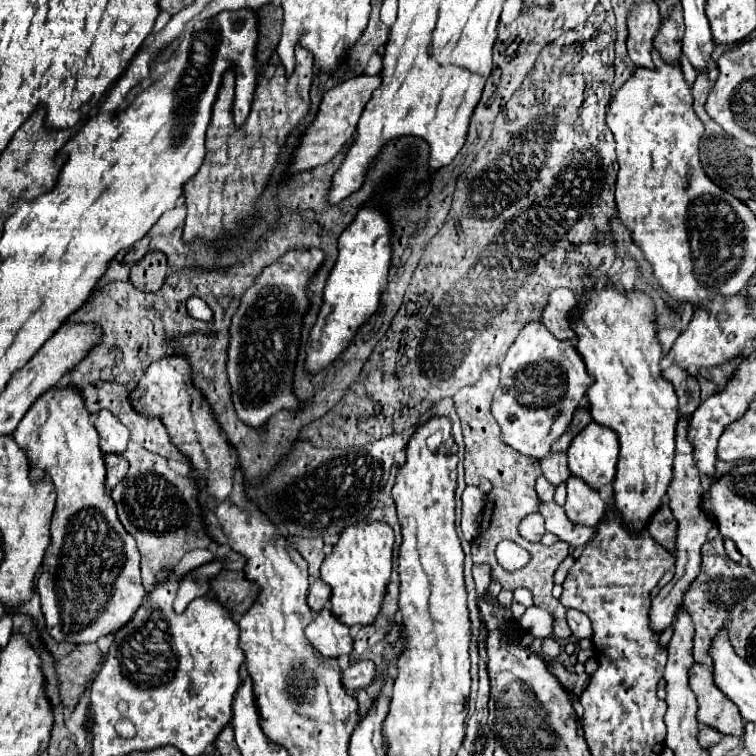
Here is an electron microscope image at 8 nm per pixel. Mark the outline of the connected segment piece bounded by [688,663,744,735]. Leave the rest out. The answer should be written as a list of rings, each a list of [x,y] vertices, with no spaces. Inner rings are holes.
[[[700,663],[690,667],[688,675],[690,689],[698,699],[698,721],[710,725],[724,735],[742,735],[744,721],[738,713],[738,707],[716,687],[714,675]]]

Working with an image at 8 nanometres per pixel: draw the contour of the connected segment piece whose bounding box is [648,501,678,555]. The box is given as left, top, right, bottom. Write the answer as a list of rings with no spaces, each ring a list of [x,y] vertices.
[[[668,501],[662,503],[660,511],[656,511],[656,515],[652,515],[650,519],[650,525],[648,525],[648,533],[666,549],[670,551],[672,555],[676,553],[676,533],[678,533],[678,523],[676,519],[670,519],[672,517],[670,509],[668,509]]]

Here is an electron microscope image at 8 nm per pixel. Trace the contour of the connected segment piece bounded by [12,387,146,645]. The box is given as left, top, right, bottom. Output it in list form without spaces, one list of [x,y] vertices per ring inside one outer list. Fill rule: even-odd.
[[[52,387],[42,397],[34,401],[28,413],[18,423],[16,431],[12,433],[18,447],[26,453],[30,463],[30,479],[40,483],[50,479],[56,489],[56,507],[52,515],[50,535],[52,543],[44,557],[42,571],[36,579],[36,591],[40,595],[40,607],[46,621],[46,631],[58,643],[94,643],[104,635],[118,631],[122,625],[132,619],[136,607],[144,601],[144,587],[140,579],[140,553],[136,547],[134,537],[124,529],[118,519],[116,503],[112,501],[110,493],[106,491],[106,467],[104,457],[98,447],[98,435],[90,421],[90,413],[84,407],[84,401],[76,391],[68,391],[68,387]]]

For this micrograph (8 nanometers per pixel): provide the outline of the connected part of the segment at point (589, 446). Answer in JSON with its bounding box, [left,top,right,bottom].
[566,421,618,489]

